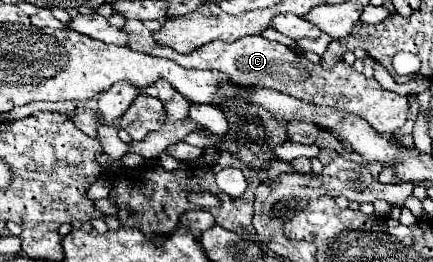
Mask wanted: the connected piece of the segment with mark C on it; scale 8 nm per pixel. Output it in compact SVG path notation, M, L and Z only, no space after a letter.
M126 20L122 30L128 34L128 48L136 52L150 54L150 56L166 56L184 68L222 70L230 74L230 80L238 86L246 86L246 88L264 86L264 88L272 88L282 94L306 100L306 102L334 106L338 110L350 110L354 114L362 114L362 118L366 118L374 126L374 130L382 134L392 134L400 130L408 118L408 98L406 96L384 90L374 78L366 78L364 74L348 66L346 62L338 62L336 68L324 70L320 64L308 62L304 56L296 54L288 46L280 42L270 42L262 36L244 36L236 42L214 40L190 54L178 54L170 48L158 46L152 38L152 32L140 20Z

